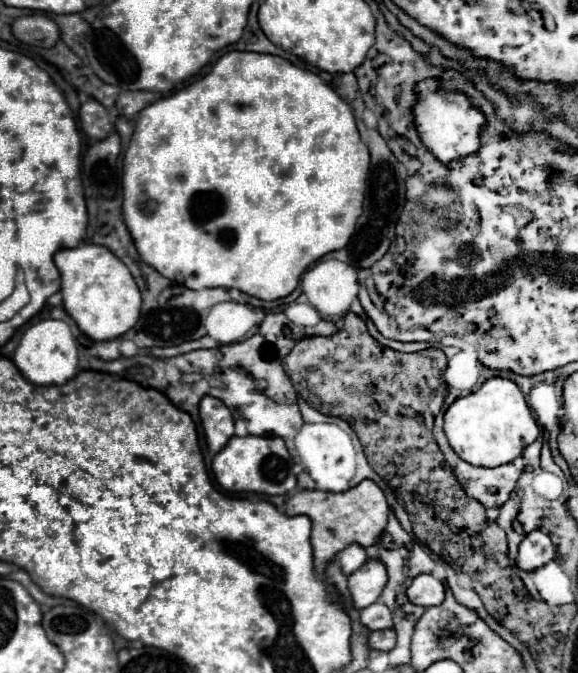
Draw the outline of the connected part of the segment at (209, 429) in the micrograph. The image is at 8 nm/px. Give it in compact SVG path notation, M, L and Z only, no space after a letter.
M203 396L203 400L199 402L199 416L209 450L221 450L221 446L225 446L225 442L229 442L229 438L233 436L231 410L221 400L213 396Z

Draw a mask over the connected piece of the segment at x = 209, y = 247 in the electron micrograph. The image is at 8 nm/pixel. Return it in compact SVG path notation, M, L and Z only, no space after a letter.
M233 50L221 56L211 72L201 80L141 110L135 124L135 134L123 160L123 216L141 260L153 266L165 278L175 280L177 284L183 284L191 290L221 286L237 288L261 300L277 300L289 296L297 288L299 278L309 264L333 250L347 246L355 230L355 222L361 216L369 172L369 150L359 138L351 108L315 72L297 68L281 56Z

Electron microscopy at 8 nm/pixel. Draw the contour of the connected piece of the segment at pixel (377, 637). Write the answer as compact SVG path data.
M377 630L369 636L369 648L389 652L395 648L395 630Z

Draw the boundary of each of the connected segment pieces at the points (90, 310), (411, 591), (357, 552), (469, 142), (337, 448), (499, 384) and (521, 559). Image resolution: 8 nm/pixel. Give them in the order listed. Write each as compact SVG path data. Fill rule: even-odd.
M83 244L79 248L59 250L55 254L55 264L61 272L63 306L65 306L67 314L77 322L77 326L83 334L87 334L91 340L103 342L103 340L121 338L127 330L131 330L135 326L139 312L141 312L141 292L129 272L129 268L109 248L99 246L99 244Z
M419 574L411 580L411 586L407 588L407 598L423 608L437 606L445 598L445 586L431 574Z
M351 544L343 552L339 552L339 564L341 564L341 570L343 570L345 576L349 576L357 568L361 568L365 564L365 560L367 560L365 548L361 548L357 544Z
M425 78L415 84L415 96L417 100L413 104L411 114L415 120L417 134L439 162L449 164L453 160L461 160L479 152L483 142L481 132L485 128L485 114L475 108L465 94L443 90L441 80Z
M305 424L295 438L295 446L317 490L345 492L351 488L349 482L355 476L355 448L347 432L335 424Z
M489 378L479 390L457 398L445 412L443 430L453 450L457 450L465 462L485 468L513 462L521 456L523 448L539 436L539 426L525 402L523 392L515 382L505 378Z
M533 530L523 538L523 542L519 546L517 566L527 572L537 570L537 568L545 566L547 562L551 562L555 558L555 552L557 552L557 548L553 546L549 534L543 530Z

